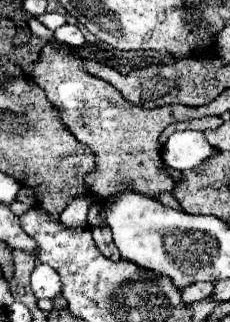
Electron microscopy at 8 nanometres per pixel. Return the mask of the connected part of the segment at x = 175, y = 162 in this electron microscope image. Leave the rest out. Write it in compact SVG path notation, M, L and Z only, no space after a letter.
M176 131L162 149L162 159L176 171L190 171L214 155L214 147L198 131Z

